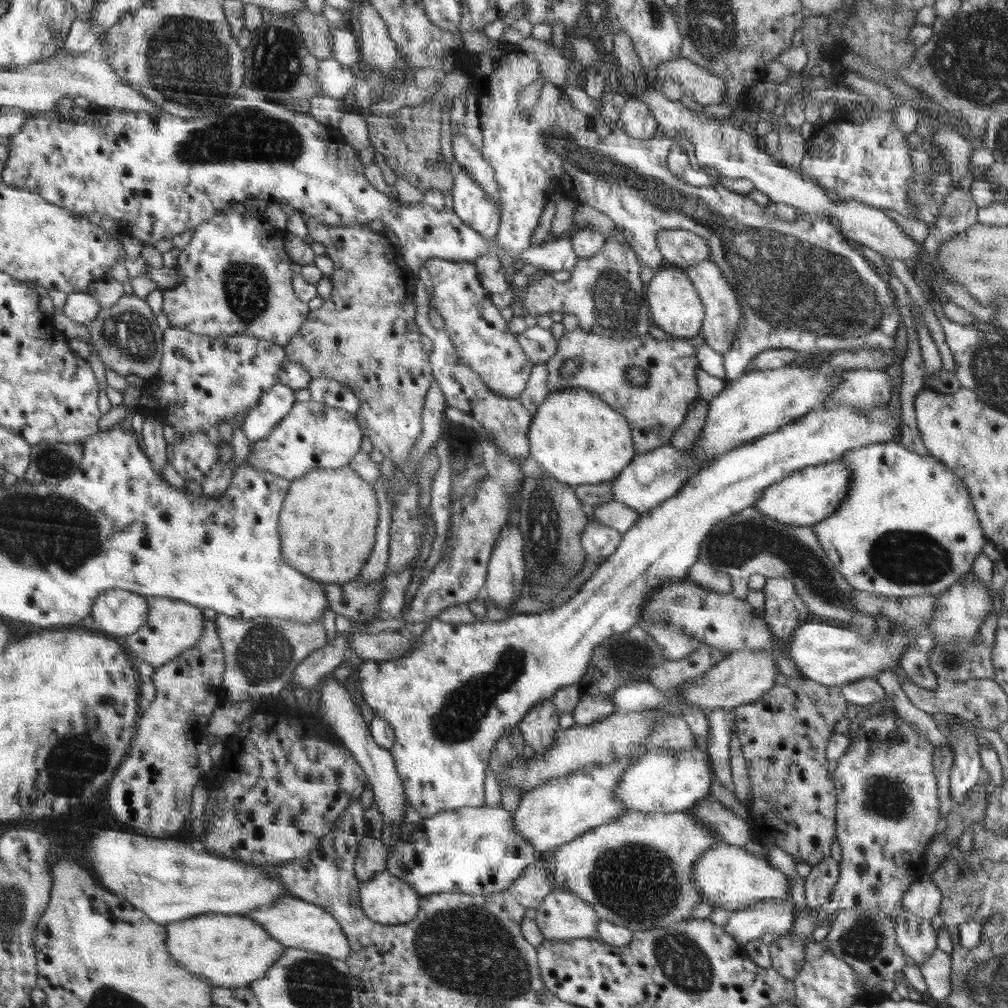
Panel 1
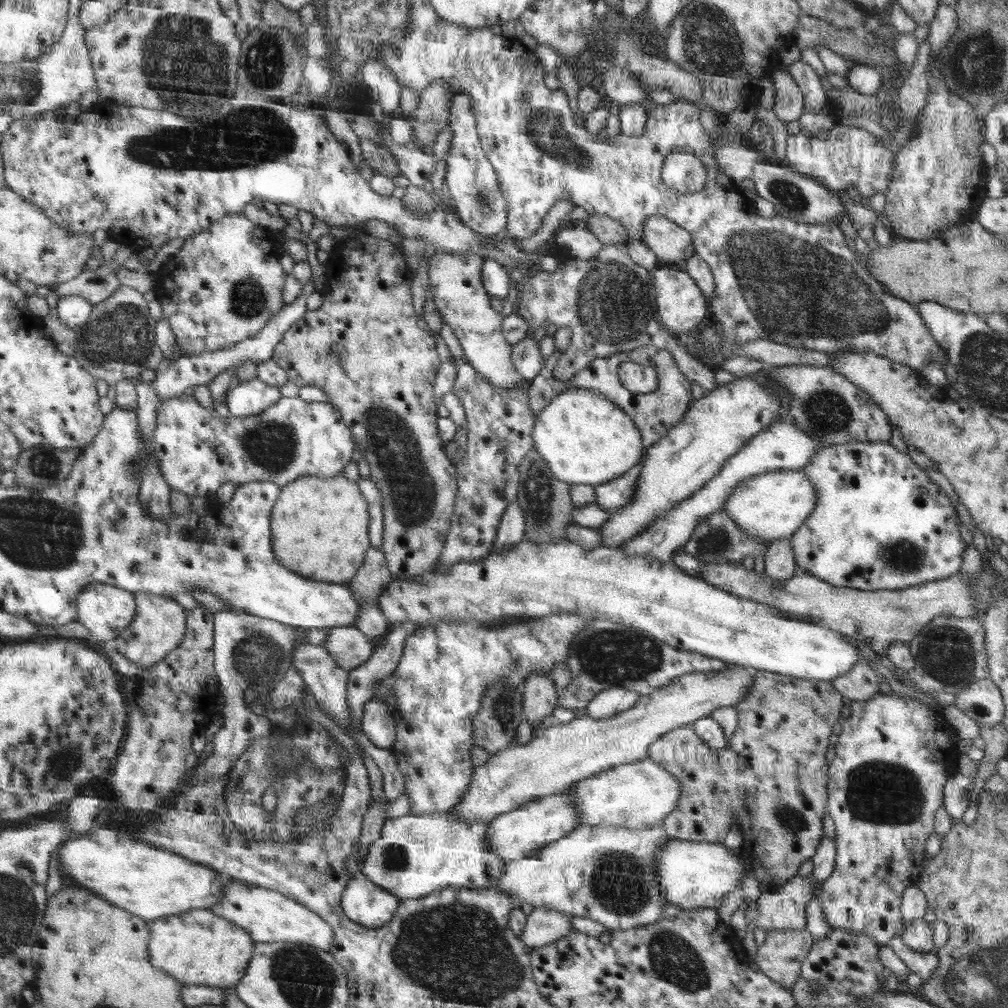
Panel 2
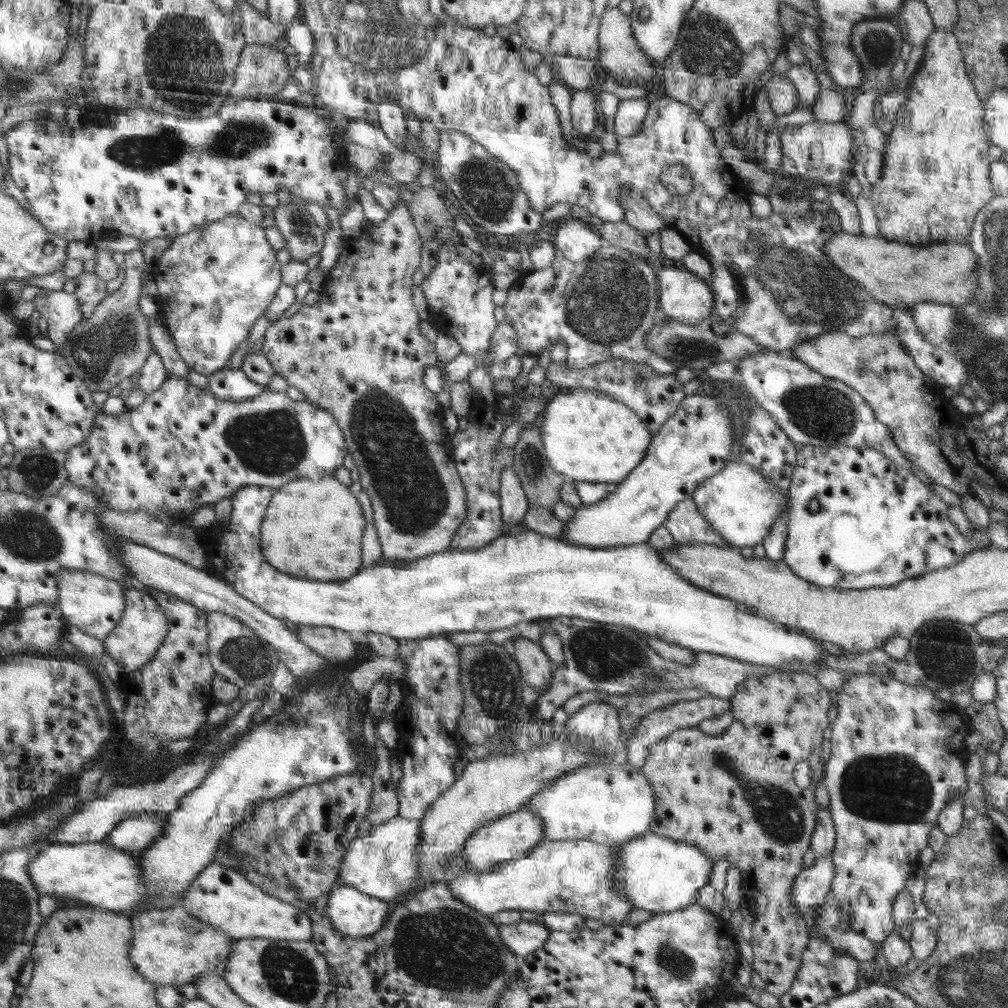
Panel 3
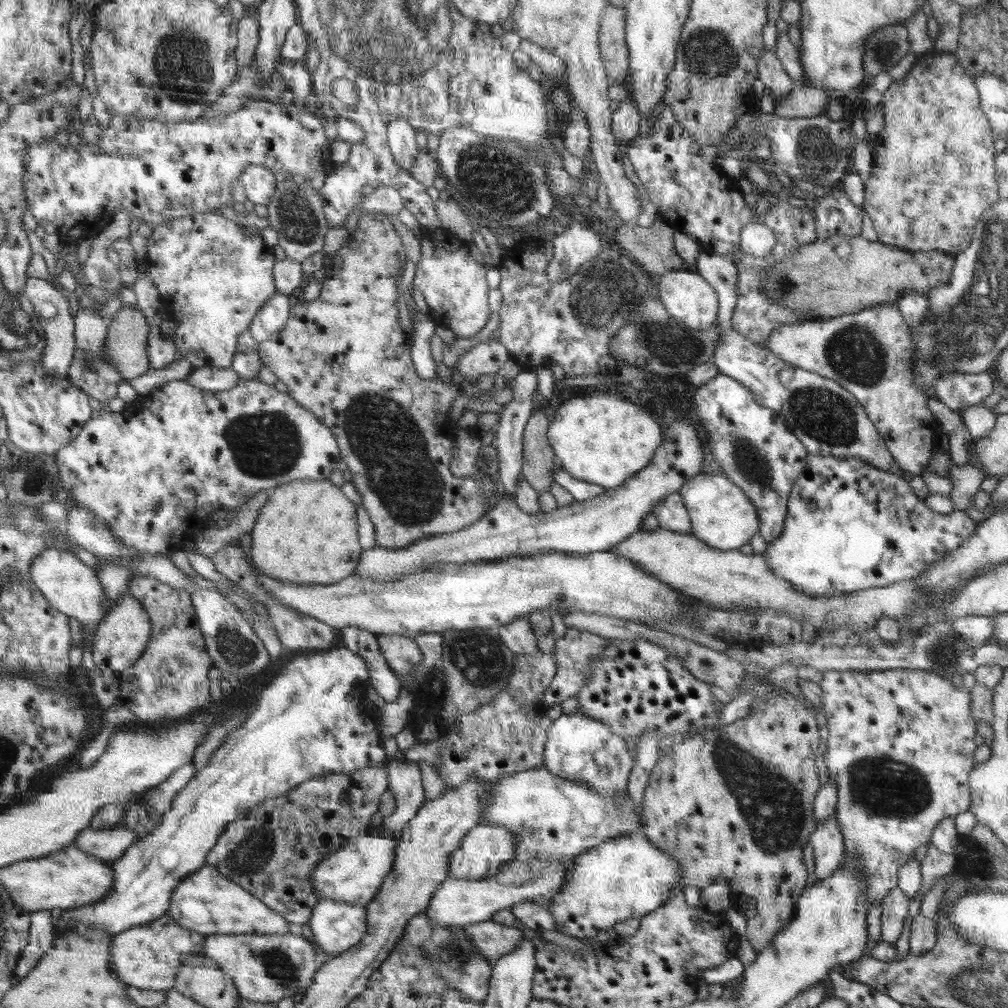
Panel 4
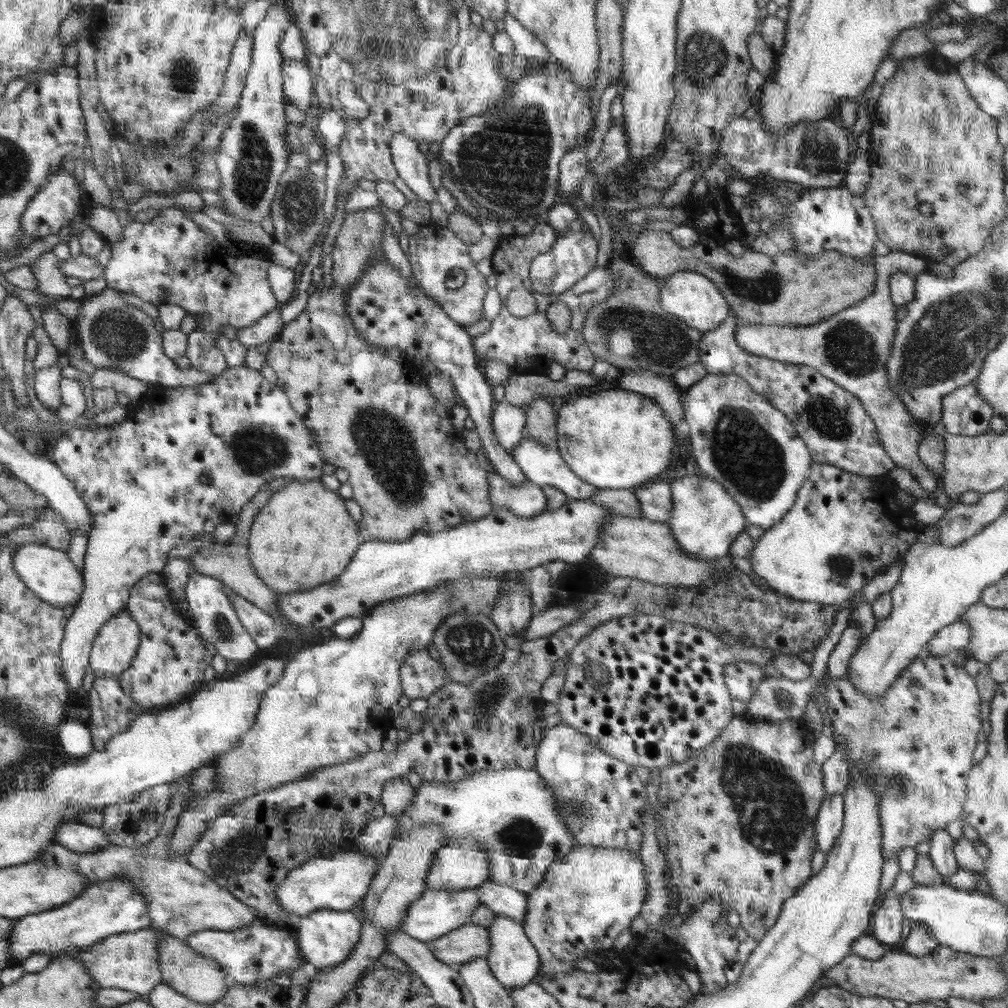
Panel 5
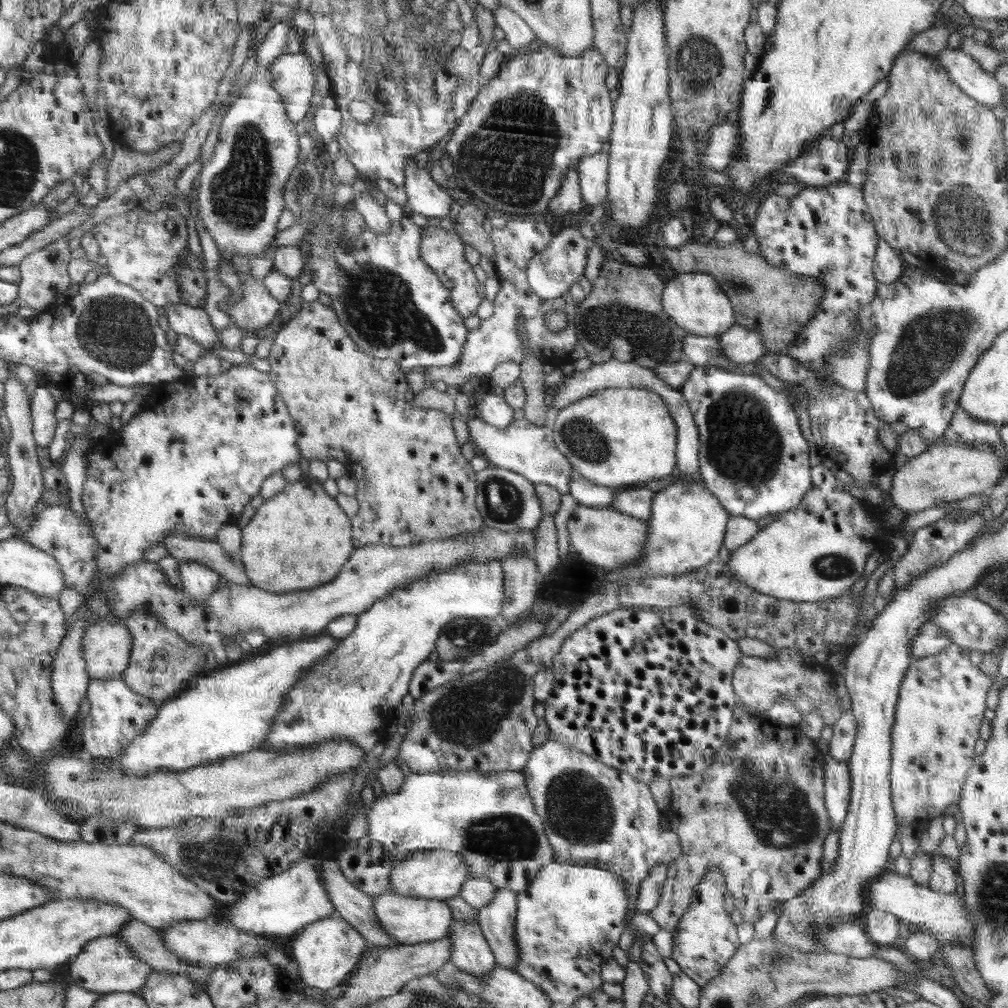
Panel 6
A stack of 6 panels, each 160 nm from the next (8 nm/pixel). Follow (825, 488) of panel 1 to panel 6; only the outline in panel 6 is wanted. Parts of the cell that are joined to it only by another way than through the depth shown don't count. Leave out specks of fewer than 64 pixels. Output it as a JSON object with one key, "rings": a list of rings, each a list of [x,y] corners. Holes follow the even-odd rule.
{"rings":[[[691,477],[658,491],[651,506],[651,516],[646,520],[650,523],[650,530],[647,532],[641,559],[634,566],[608,571],[603,583],[623,578],[677,576],[702,569],[717,559],[730,516],[719,498],[716,498],[702,481],[695,481]]]}

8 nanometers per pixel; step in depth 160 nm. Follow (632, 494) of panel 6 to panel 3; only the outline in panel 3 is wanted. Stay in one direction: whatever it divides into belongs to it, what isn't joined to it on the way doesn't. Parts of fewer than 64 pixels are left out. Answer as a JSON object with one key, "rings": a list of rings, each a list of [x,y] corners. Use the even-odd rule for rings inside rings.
{"rings":[[[691,498],[674,506],[663,525],[678,544],[704,543],[728,547],[728,542],[699,513],[698,506]]]}

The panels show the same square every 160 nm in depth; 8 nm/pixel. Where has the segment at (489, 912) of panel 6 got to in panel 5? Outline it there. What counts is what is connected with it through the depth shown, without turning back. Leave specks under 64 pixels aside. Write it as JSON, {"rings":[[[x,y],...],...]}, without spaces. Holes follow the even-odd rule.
{"rings":[[[498,915],[487,929],[491,935],[491,950],[485,958],[495,977],[505,986],[505,989],[511,992],[512,989],[523,987],[535,980],[540,966],[539,951],[527,937],[523,925],[508,916]]]}

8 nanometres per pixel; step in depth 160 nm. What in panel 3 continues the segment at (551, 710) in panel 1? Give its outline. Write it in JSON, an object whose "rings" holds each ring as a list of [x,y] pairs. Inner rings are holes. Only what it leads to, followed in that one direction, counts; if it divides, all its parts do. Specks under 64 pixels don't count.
{"rings":[[[522,636],[512,638],[507,646],[512,649],[513,659],[517,663],[524,681],[530,687],[544,690],[543,694],[546,694],[548,686],[544,685],[552,676],[548,656],[532,640],[522,638]]]}

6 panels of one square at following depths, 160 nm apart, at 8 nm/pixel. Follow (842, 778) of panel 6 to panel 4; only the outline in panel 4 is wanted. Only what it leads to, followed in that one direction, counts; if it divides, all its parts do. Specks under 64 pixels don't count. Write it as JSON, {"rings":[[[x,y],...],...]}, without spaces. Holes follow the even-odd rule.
{"rings":[[[835,814],[816,824],[809,843],[815,858],[815,882],[834,874],[845,860],[843,834]]]}

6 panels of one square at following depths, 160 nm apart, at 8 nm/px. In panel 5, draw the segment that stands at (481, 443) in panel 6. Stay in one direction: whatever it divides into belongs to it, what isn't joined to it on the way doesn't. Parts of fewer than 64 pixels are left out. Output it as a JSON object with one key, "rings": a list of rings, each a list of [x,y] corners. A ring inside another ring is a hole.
{"rings":[[[525,437],[511,450],[514,462],[522,469],[528,481],[538,486],[553,486],[564,491],[572,499],[589,499],[598,489],[592,483],[581,479],[566,463],[560,450],[555,445],[541,445],[530,437]]]}

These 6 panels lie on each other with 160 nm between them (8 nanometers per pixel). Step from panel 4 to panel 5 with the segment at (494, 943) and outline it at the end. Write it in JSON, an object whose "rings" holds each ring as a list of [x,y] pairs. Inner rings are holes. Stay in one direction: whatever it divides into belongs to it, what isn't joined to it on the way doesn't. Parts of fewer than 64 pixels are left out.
{"rings":[[[468,922],[427,945],[438,960],[459,967],[465,961],[485,958],[491,950],[491,935],[487,927]]]}

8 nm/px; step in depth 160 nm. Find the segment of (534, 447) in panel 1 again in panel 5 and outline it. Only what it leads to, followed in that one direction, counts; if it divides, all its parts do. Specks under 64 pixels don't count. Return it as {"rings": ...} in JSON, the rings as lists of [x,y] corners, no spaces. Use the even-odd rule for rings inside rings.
{"rings":[[[607,390],[594,396],[578,397],[557,413],[556,448],[581,479],[597,488],[638,488],[638,484],[658,476],[670,464],[674,436],[662,410],[650,397],[642,402],[632,391]]]}

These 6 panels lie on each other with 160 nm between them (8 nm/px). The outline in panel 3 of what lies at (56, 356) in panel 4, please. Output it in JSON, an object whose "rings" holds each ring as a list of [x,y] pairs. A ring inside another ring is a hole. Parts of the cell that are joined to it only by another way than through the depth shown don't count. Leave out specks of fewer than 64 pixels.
{"rings":[[[44,292],[31,301],[35,309],[48,323],[48,338],[57,345],[58,352],[62,354],[63,345],[67,342],[69,333],[75,330],[88,314],[86,308],[79,302],[74,294],[60,292]]]}

